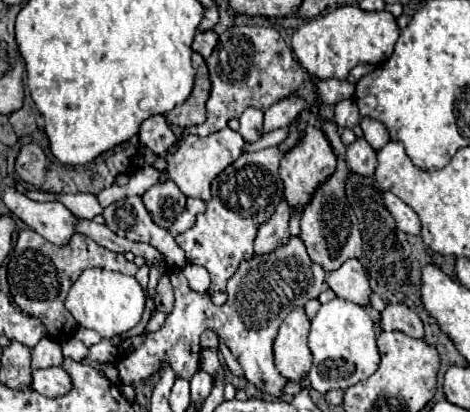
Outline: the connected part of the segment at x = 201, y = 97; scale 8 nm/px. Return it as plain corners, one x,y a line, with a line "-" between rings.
197,52
193,54
193,66
197,70
197,76
195,76
195,86
193,86
191,96
183,104
179,104
171,112
167,112
167,122
181,126
181,128
197,126
197,124
205,122
205,102
211,92
207,64
205,64
203,56

